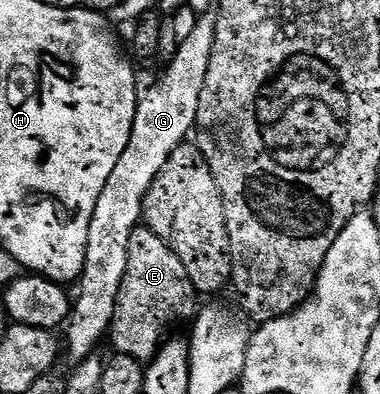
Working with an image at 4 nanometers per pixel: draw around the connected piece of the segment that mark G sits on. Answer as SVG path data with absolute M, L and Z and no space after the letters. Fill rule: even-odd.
M201 16L190 39L179 42L177 53L167 62L168 70L161 75L160 82L145 97L143 94L139 98L130 143L126 143L126 151L122 151L118 167L114 167L110 179L106 179L106 187L102 187L102 195L90 223L86 263L78 278L80 294L75 294L72 312L66 322L66 357L73 363L88 360L109 336L118 295L122 291L122 279L126 275L130 235L141 224L144 200L162 167L166 167L166 159L170 159L170 155L174 155L177 147L185 144L196 129L198 99L202 99L202 87L206 83L215 39L216 17Z

